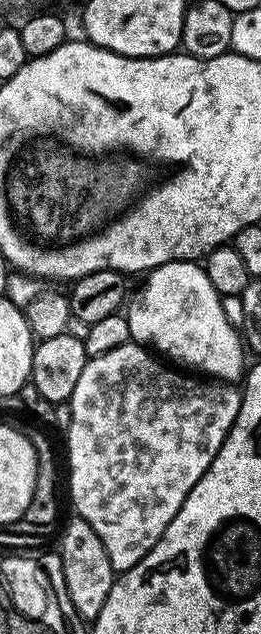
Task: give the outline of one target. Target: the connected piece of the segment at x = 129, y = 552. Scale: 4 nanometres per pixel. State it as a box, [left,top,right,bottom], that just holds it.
[67,341,241,573]

